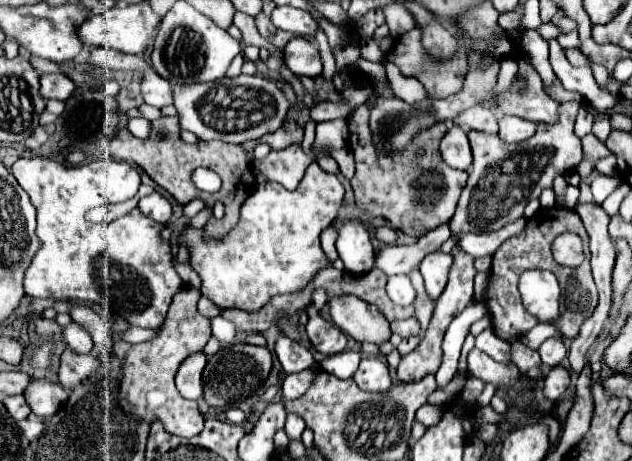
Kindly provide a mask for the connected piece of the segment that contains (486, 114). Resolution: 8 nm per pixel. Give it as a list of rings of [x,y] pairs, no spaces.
[[[481,105],[463,111],[457,119],[453,119],[453,123],[467,131],[477,129],[485,133],[497,133],[497,115],[491,109],[485,109]]]

